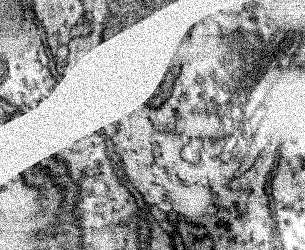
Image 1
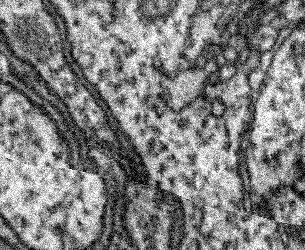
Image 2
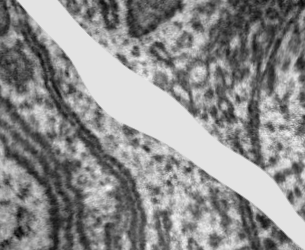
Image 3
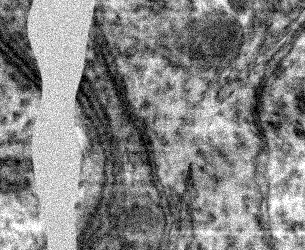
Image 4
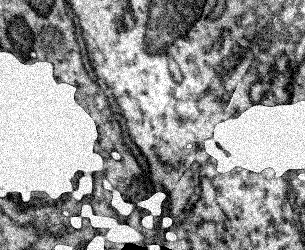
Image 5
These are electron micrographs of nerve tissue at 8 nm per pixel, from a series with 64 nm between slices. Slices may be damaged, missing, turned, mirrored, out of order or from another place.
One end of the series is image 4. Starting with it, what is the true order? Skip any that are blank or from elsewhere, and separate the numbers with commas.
4, 2, 3, 5, 1

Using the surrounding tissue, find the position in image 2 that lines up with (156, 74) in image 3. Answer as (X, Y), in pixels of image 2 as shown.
(146, 88)

